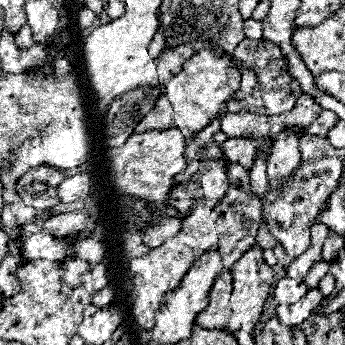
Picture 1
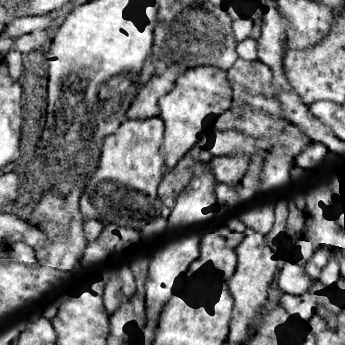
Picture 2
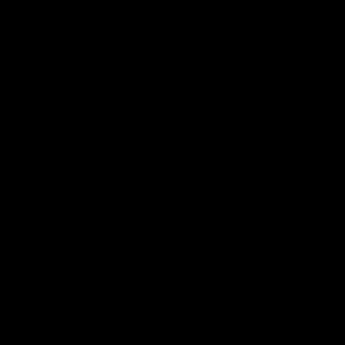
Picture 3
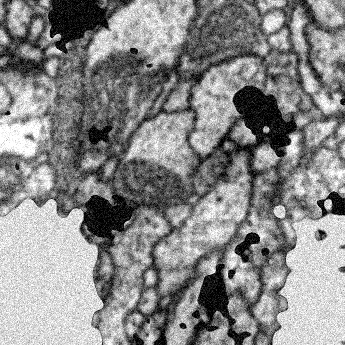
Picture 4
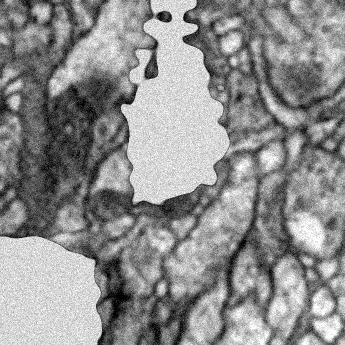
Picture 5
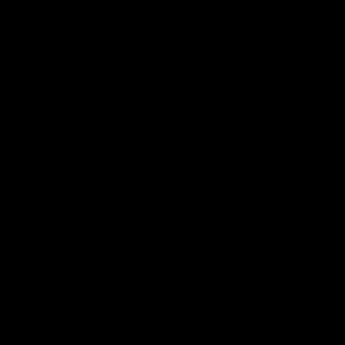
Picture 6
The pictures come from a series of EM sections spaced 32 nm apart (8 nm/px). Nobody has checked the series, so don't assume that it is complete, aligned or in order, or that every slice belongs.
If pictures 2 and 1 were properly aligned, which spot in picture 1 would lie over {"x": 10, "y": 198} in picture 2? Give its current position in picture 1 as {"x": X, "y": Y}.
{"x": 83, "y": 197}

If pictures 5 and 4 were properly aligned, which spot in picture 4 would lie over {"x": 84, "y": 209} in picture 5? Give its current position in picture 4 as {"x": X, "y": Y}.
{"x": 114, "y": 177}

